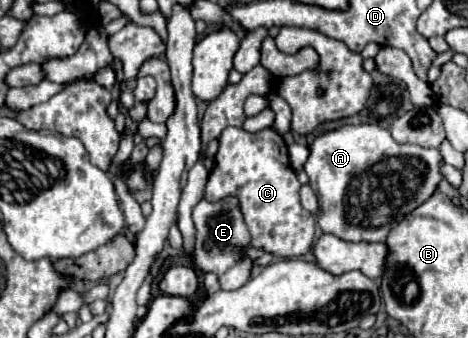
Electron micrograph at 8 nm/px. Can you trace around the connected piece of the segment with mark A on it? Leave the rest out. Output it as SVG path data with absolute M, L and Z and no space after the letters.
M343 125L315 137L309 145L309 157L303 165L309 187L317 193L319 213L317 223L323 233L331 233L351 243L379 243L385 241L391 227L395 227L407 213L431 197L443 175L439 173L441 155L437 149L423 149L419 145L399 145L391 133L379 125Z

